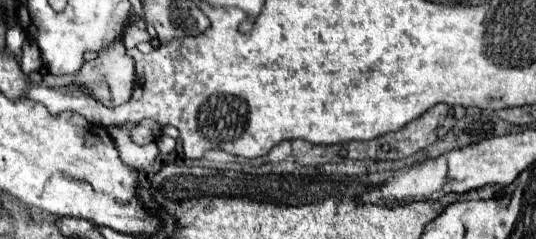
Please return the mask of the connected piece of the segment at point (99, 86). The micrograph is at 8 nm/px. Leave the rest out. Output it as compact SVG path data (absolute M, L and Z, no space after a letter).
M116 38L116 42L112 42L112 46L106 46L104 50L98 52L98 56L92 62L86 62L80 68L80 74L70 74L70 76L46 76L44 82L48 86L82 86L88 90L90 96L94 96L98 102L102 102L104 106L116 106L116 104L124 104L128 102L128 98L132 98L132 90L134 90L134 68L128 68L126 62L126 48L122 38Z

